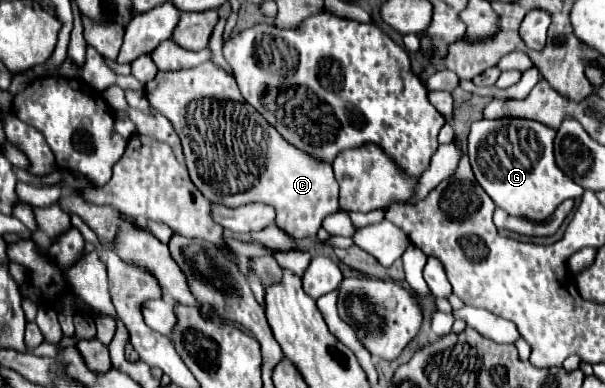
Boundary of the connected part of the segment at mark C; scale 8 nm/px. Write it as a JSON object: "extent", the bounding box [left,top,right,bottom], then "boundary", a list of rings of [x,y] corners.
{"extent":[145,62,339,240],"boundary":[[[205,62],[191,70],[157,72],[157,76],[147,84],[145,94],[151,106],[173,124],[183,144],[185,164],[191,180],[213,204],[223,204],[229,208],[249,202],[271,204],[277,210],[277,226],[299,240],[315,236],[323,218],[339,210],[339,186],[331,164],[321,162],[319,158],[313,158],[311,154],[305,154],[303,150],[297,150],[297,146],[285,142],[285,138],[281,138],[281,134],[277,134],[277,130],[243,100],[235,78],[225,74],[221,66]]]}

